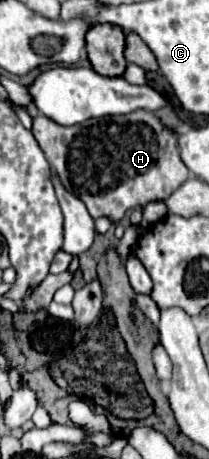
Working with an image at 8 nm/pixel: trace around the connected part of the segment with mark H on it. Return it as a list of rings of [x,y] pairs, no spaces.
[[[140,110],[130,112],[128,116],[106,116],[86,120],[76,126],[60,126],[54,120],[48,120],[44,114],[38,114],[32,124],[32,134],[44,150],[50,166],[60,176],[62,184],[86,204],[92,218],[110,216],[114,222],[118,222],[134,206],[144,206],[150,200],[166,200],[190,176],[190,170],[180,158],[174,132],[152,112]]]

